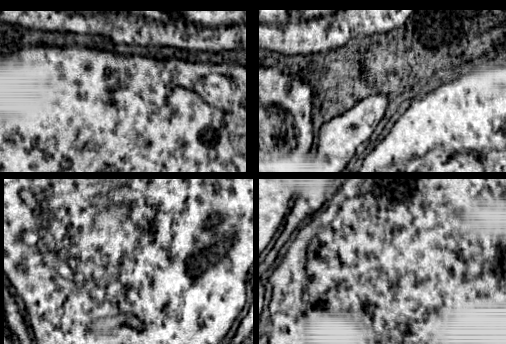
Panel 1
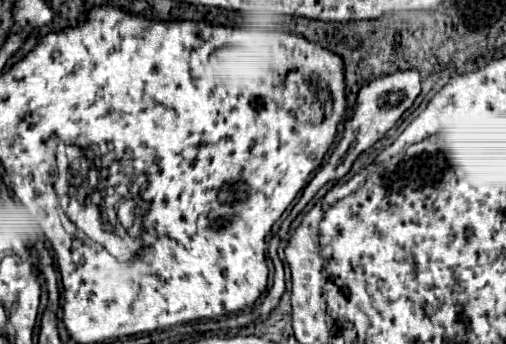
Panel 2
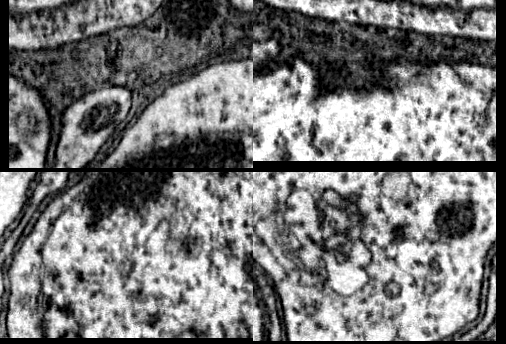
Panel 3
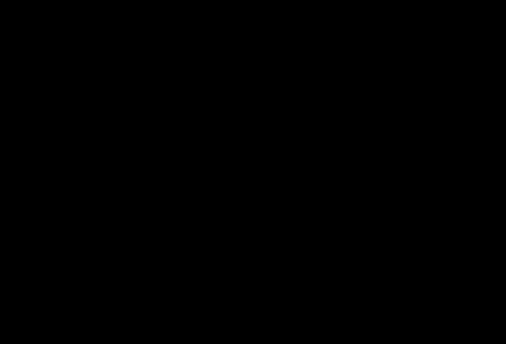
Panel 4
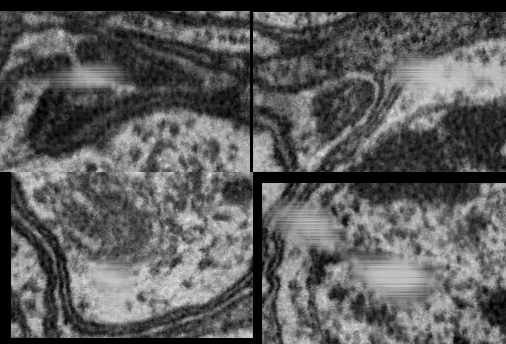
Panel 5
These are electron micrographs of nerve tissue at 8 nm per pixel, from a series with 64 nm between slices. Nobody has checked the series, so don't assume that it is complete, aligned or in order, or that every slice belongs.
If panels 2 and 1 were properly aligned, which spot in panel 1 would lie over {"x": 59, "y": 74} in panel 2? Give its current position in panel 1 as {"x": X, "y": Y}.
{"x": 11, "y": 131}

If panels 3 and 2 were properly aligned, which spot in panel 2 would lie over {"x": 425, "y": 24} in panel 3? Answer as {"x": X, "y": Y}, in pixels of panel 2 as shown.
{"x": 228, "y": 0}

